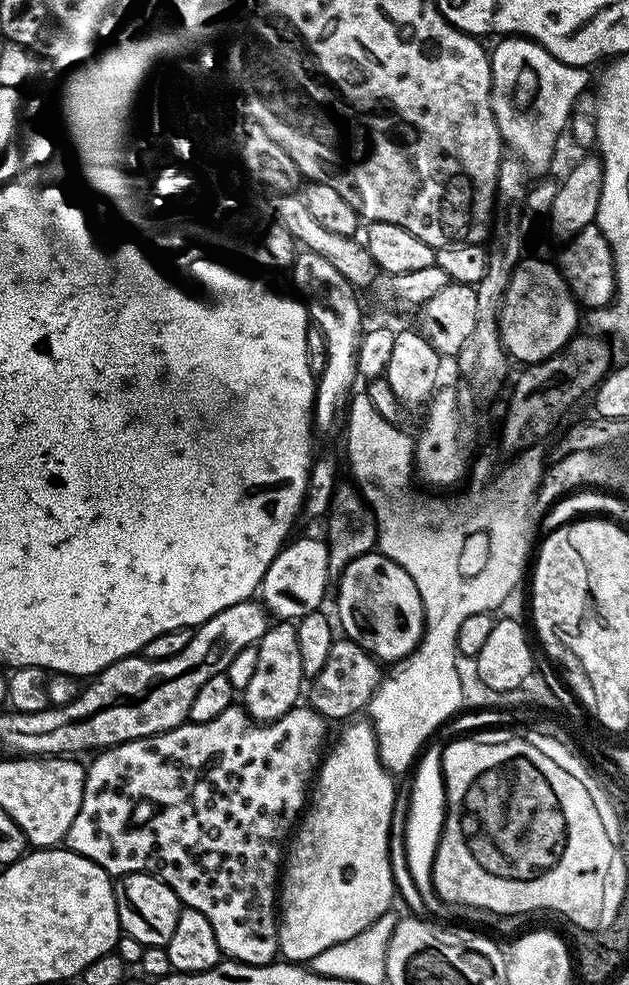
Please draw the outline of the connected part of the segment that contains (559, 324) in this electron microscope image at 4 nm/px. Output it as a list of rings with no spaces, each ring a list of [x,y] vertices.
[[[528,256],[521,259],[507,284],[497,320],[500,340],[507,355],[513,361],[529,365],[544,361],[567,346],[577,335],[579,328],[576,327],[582,324],[582,308],[553,263],[550,265]]]

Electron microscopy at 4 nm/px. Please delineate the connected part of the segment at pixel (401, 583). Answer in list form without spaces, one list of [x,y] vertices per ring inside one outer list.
[[[373,550],[358,558],[350,566],[346,566],[339,573],[337,582],[334,584],[334,596],[336,592],[336,616],[338,628],[345,637],[353,640],[355,644],[369,656],[375,656],[381,662],[399,662],[409,656],[424,636],[424,607],[422,598],[418,594],[418,586],[414,586],[414,578],[402,570],[402,566],[393,564],[384,559],[379,551]]]

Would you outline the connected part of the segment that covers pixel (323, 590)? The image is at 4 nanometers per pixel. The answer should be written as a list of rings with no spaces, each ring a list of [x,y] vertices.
[[[312,536],[296,539],[289,539],[285,543],[274,562],[270,562],[266,574],[258,581],[259,603],[264,605],[269,617],[280,622],[298,622],[306,614],[321,611],[320,603],[324,595],[330,592],[327,543]]]

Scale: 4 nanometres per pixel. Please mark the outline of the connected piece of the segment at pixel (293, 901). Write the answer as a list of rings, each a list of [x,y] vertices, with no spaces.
[[[349,723],[340,741],[331,745],[330,751],[323,757],[322,763],[314,777],[314,787],[310,792],[310,799],[298,821],[298,827],[290,840],[290,847],[286,852],[286,859],[282,864],[282,883],[278,888],[278,927],[280,930],[279,955],[288,962],[311,962],[316,955],[329,950],[336,943],[344,943],[362,933],[384,912],[389,911],[392,905],[392,860],[388,857],[388,831],[392,828],[392,811],[396,808],[396,784],[393,773],[385,768],[380,761],[378,746],[376,745],[376,732],[371,723]]]

